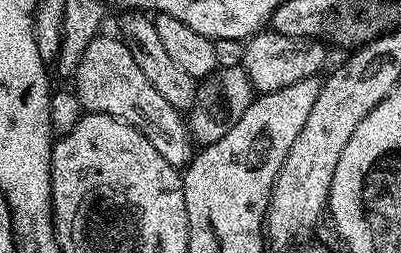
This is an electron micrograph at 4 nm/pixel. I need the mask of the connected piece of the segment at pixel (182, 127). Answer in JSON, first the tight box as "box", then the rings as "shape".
{"box":[73,36,193,168],"shape":[[[98,36],[85,48],[80,63],[77,64],[73,75],[73,89],[75,95],[83,105],[84,111],[93,114],[108,114],[137,129],[169,160],[169,164],[176,168],[186,167],[193,157],[193,139],[184,115],[137,68],[137,60],[129,52],[127,43],[118,37],[104,38]]]}

